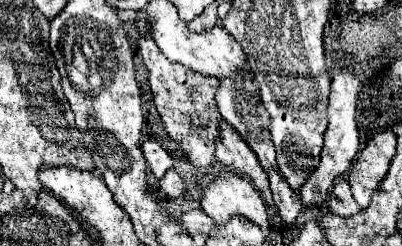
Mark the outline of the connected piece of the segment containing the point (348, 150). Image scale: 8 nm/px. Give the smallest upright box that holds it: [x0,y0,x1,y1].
[301,69,359,205]

